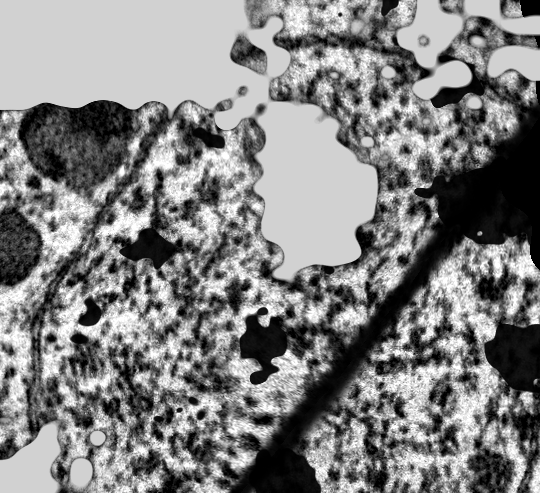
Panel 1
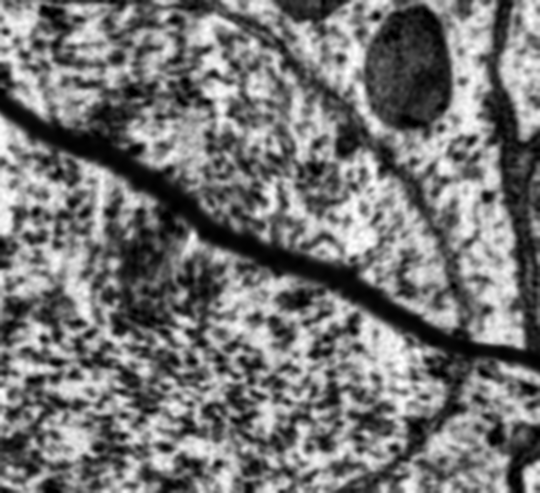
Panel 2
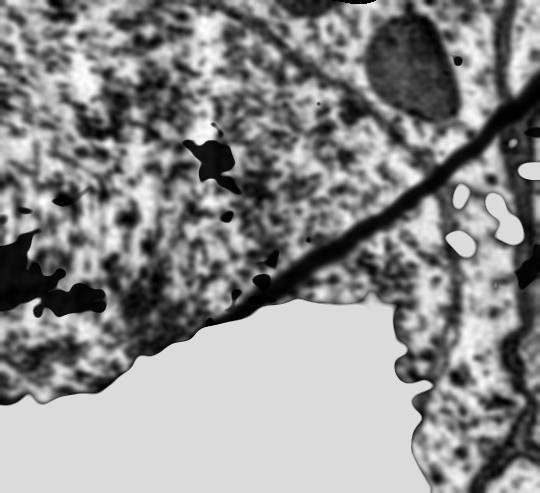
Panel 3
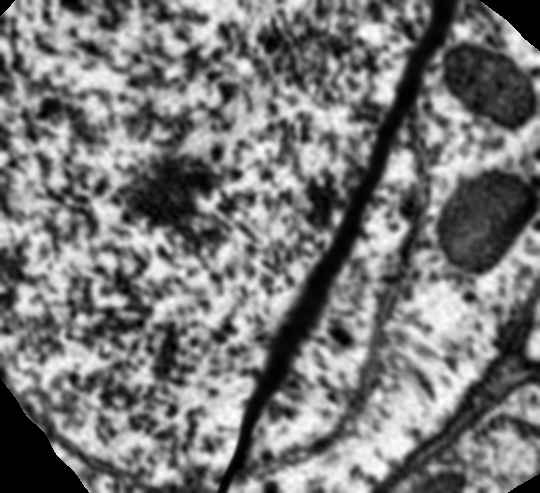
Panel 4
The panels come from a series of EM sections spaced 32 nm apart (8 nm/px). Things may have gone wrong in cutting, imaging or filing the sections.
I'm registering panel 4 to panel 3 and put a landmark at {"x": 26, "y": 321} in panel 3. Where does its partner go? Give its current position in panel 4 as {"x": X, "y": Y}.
{"x": 85, "y": 77}

